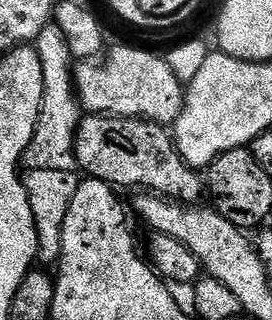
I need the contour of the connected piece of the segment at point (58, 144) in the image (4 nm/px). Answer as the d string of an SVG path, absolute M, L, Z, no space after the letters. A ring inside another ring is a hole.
M51 25L40 33L36 41L36 50L40 57L40 65L44 69L44 97L40 105L40 117L36 121L36 133L32 133L28 149L24 149L20 160L21 166L26 171L50 169L77 172L79 165L74 152L74 142L84 112L72 82L70 46L60 28Z

